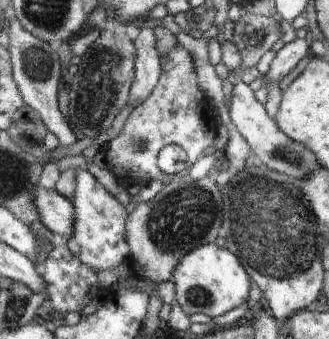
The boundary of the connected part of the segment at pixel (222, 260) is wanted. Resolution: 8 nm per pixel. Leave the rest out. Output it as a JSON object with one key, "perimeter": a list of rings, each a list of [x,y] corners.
{"perimeter":[[[213,244],[196,247],[190,254],[184,255],[172,278],[176,289],[176,304],[179,304],[189,317],[202,313],[210,318],[222,316],[240,306],[248,298],[250,278],[238,259],[239,257],[227,248]]]}

